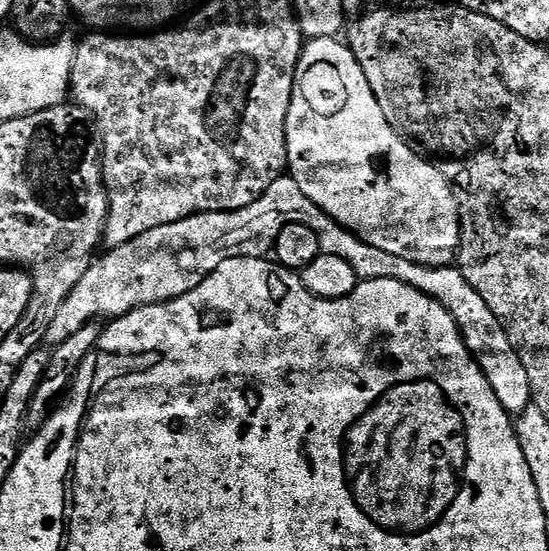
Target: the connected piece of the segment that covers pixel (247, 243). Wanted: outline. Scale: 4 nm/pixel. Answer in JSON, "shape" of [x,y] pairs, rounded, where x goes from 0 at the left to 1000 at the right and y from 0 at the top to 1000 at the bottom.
{"shape":[[[525,316],[494,330],[490,343],[470,363],[457,367],[457,374],[443,374],[443,381],[364,385],[339,399],[268,417],[268,425],[253,425],[253,432],[224,446],[197,452],[189,459],[191,466],[186,463],[171,470],[158,497],[151,497],[151,505],[144,508],[144,519],[137,519],[137,526],[129,526],[129,534],[111,550],[107,570],[100,570],[100,584],[93,584],[82,617],[102,628],[160,588],[197,584],[211,575],[230,574],[248,559],[301,552],[326,541],[355,526],[362,512],[370,512],[421,468],[481,466],[495,452],[508,417],[515,417],[515,410],[525,407],[566,410],[566,417],[581,425],[587,459],[636,475],[652,510],[725,508],[798,544],[829,577],[847,626],[869,648],[869,661],[883,675],[918,740],[931,751],[947,751],[965,739],[971,722],[967,686],[960,686],[960,672],[953,672],[953,657],[934,633],[931,613],[920,604],[909,577],[894,570],[894,555],[887,555],[887,548],[872,541],[858,512],[843,505],[838,486],[780,486],[763,475],[741,475],[741,468],[725,468],[719,461],[705,461],[705,454],[690,454],[690,446],[661,439],[661,432],[632,417],[623,407],[610,403],[610,396],[574,374],[574,367],[566,367],[566,359],[559,359],[559,352],[545,345],[545,330],[537,330]]]}

